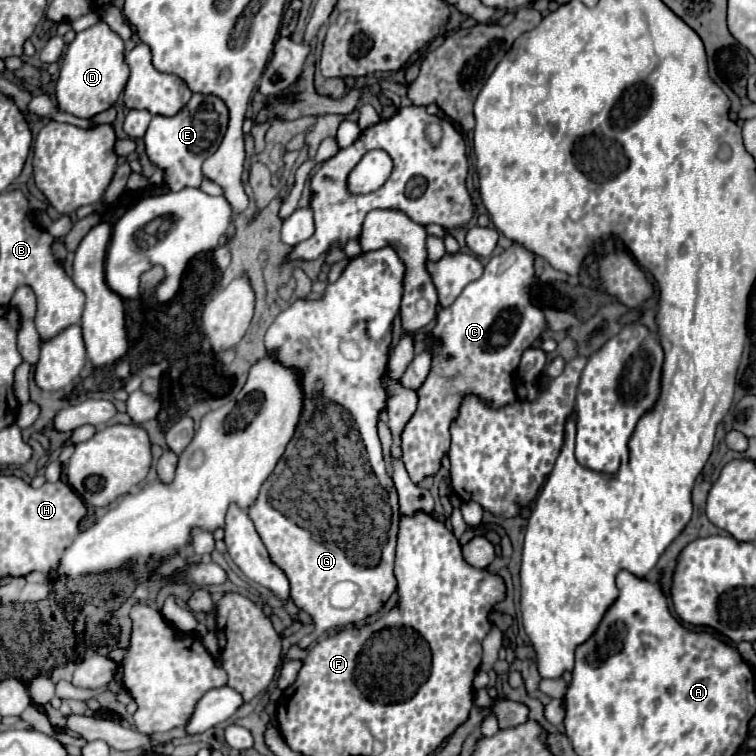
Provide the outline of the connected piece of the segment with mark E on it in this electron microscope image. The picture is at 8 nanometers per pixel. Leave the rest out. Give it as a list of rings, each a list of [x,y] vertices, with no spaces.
[[[192,94],[190,102],[178,114],[152,118],[148,132],[144,136],[146,154],[158,168],[166,172],[164,182],[172,192],[178,192],[188,186],[198,188],[202,180],[200,172],[202,162],[218,150],[226,128],[228,128],[226,104],[212,94]]]

